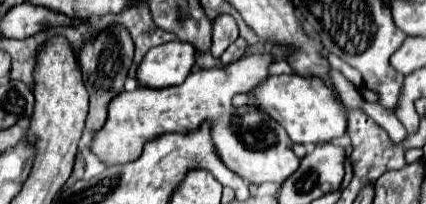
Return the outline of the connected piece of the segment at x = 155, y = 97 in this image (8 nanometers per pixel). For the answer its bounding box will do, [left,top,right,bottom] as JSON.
[89,56,301,186]

